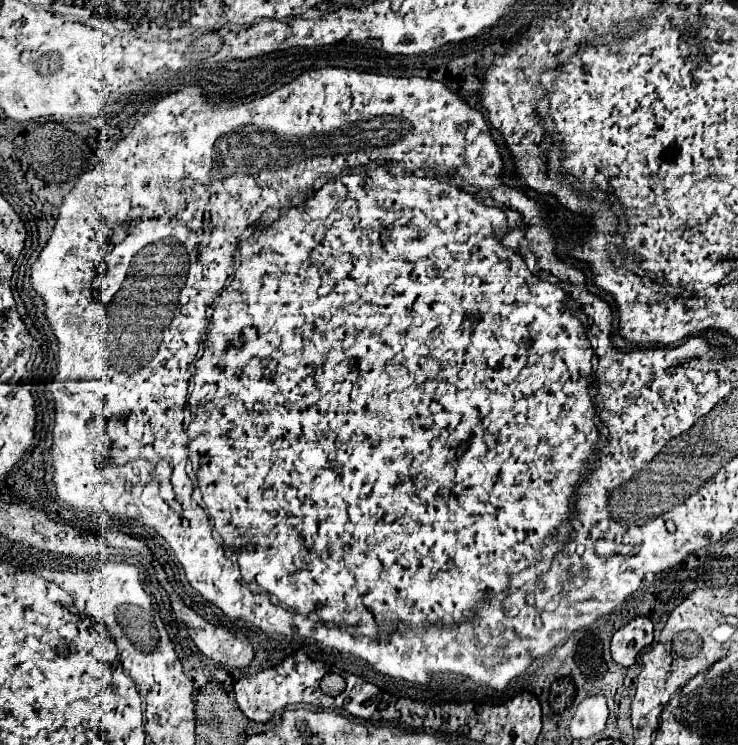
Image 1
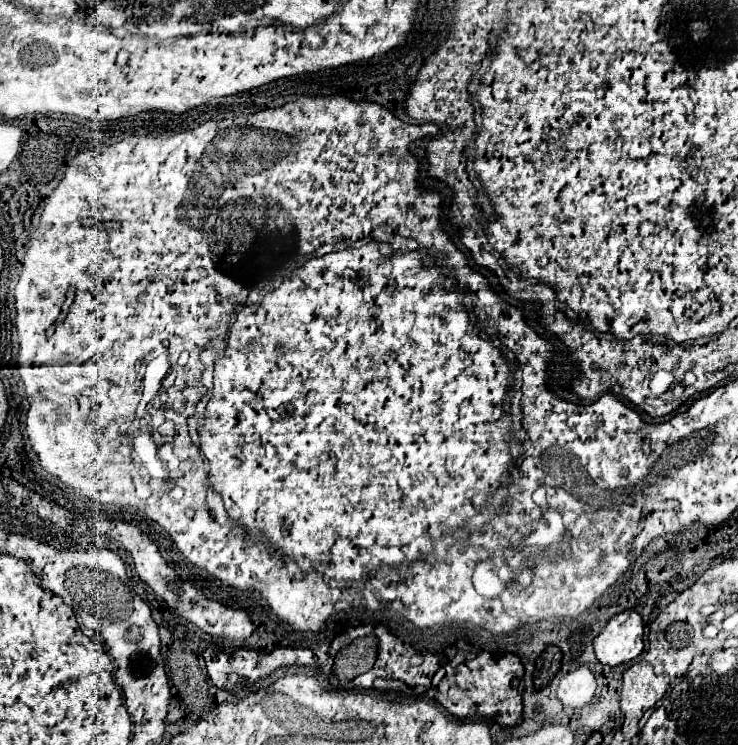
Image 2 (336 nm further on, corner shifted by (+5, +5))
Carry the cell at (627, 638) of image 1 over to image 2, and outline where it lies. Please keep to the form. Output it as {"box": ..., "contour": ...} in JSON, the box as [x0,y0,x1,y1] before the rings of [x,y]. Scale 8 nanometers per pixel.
{"box":[593,611,643,665],"contour":[[[637,611],[617,613],[593,639],[593,649],[603,665],[621,665],[643,651],[643,621]]]}

